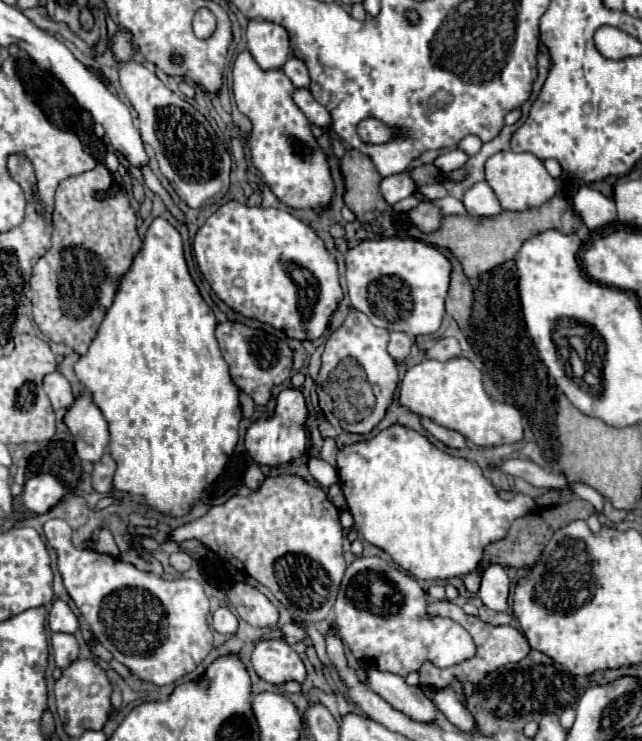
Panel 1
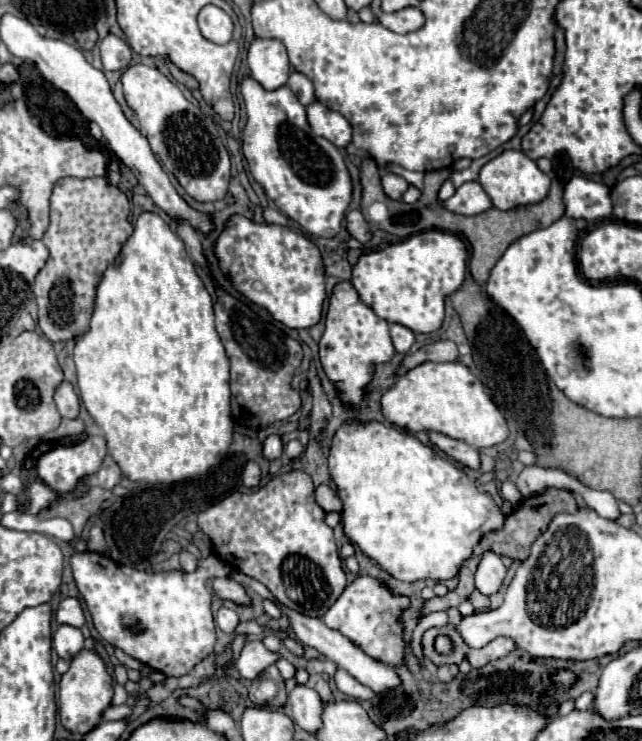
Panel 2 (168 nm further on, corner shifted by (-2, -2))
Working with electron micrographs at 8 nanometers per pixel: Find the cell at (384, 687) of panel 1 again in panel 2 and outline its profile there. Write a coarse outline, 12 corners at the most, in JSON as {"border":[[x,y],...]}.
{"border":[[285,607],[297,641],[317,649],[359,683],[387,691],[395,671],[365,655],[319,617]]}

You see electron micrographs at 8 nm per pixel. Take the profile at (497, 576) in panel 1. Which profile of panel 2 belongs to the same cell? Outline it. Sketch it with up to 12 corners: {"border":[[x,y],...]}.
{"border":[[493,551],[483,553],[475,587],[483,595],[499,591],[505,565]]}

